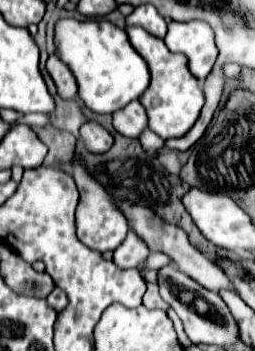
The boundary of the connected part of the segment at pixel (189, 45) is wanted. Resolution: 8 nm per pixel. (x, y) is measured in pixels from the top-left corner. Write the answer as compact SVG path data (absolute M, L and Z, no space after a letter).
M171 21L165 45L173 53L183 53L189 59L189 71L203 81L217 59L217 47L213 41L213 31L205 21Z

